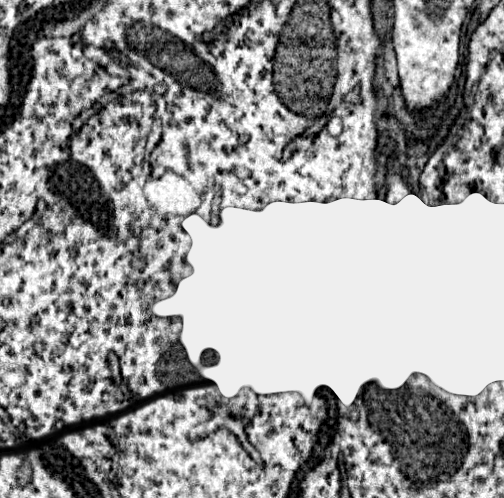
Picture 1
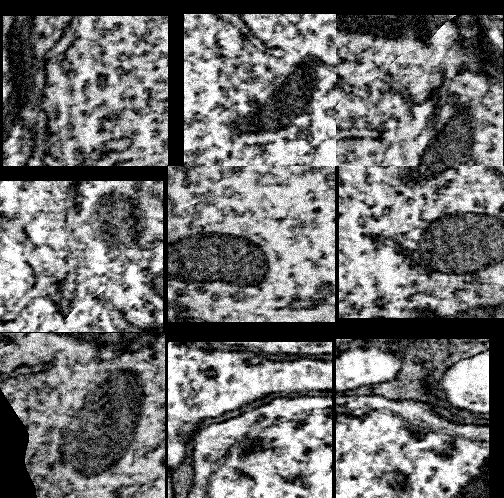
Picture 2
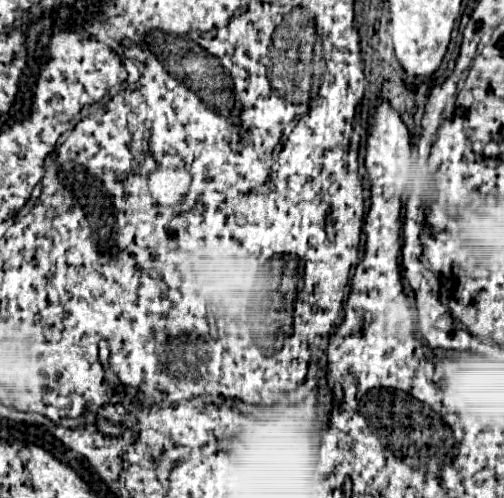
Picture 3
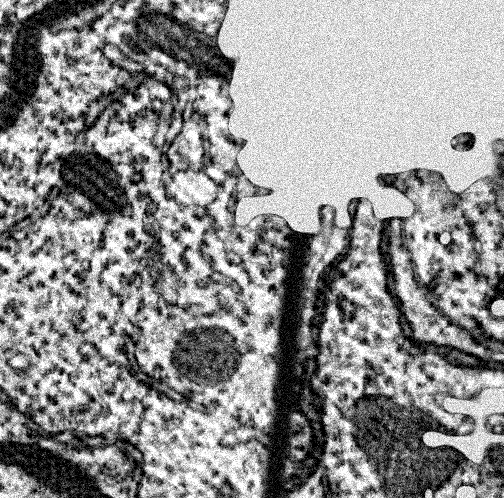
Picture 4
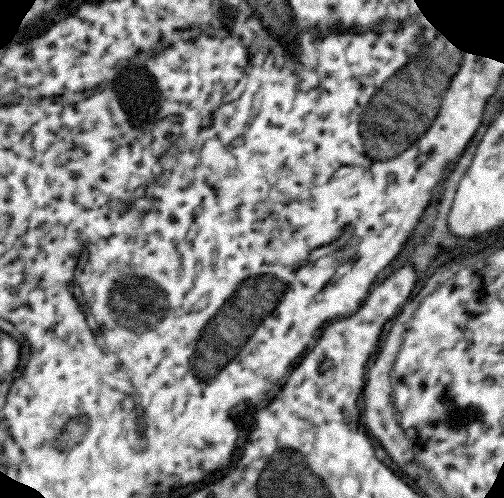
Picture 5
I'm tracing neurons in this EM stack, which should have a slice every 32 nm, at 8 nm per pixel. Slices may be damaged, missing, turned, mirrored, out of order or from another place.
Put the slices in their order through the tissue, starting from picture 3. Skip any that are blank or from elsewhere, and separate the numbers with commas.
3, 2, 1, 4, 5

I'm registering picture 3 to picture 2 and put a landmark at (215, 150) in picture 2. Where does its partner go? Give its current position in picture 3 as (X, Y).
(125, 269)

